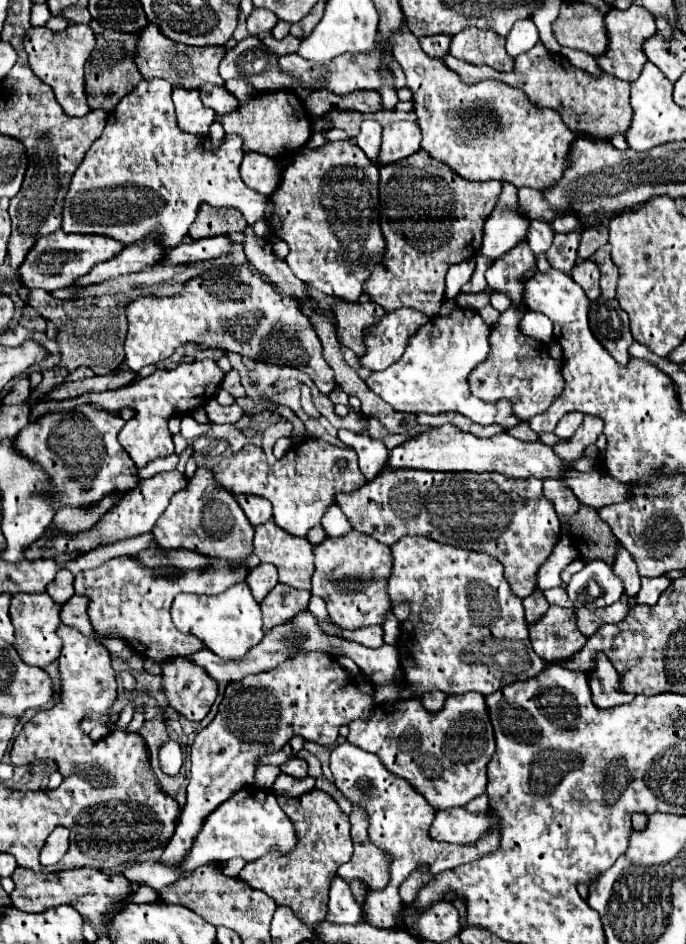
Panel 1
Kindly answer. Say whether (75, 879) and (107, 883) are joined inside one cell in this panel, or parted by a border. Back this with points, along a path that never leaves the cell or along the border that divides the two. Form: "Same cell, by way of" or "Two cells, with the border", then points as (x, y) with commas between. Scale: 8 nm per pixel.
Same cell, by way of (91, 884)

